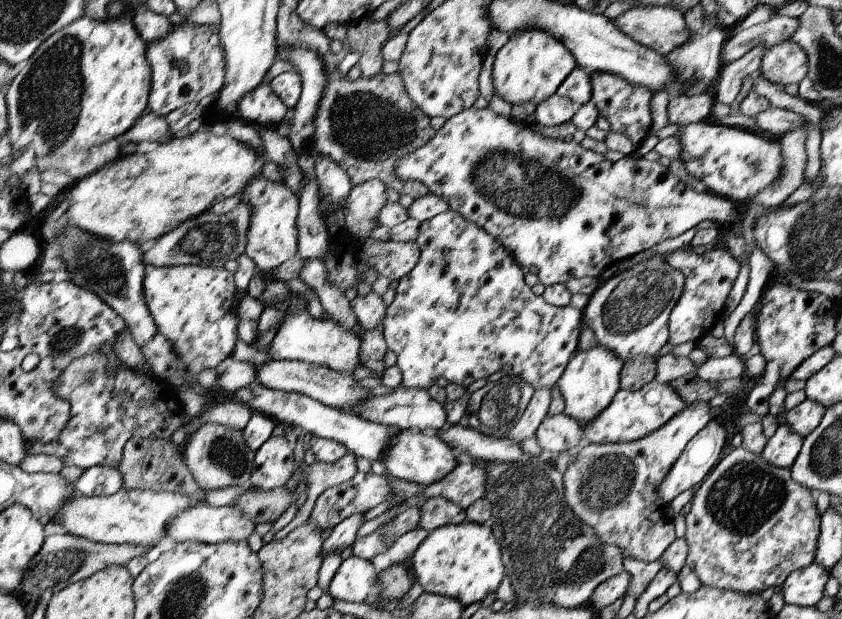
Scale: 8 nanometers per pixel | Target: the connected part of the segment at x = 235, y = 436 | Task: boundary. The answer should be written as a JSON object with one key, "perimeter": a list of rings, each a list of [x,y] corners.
{"perimeter":[[[218,423],[205,424],[188,438],[188,443],[185,444],[181,453],[185,460],[184,465],[203,491],[226,487],[252,488],[250,477],[255,451],[246,444],[242,431]]]}

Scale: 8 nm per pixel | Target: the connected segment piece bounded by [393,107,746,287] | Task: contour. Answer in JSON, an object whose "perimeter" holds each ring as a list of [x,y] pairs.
{"perimeter":[[[472,107],[450,117],[444,123],[444,126],[439,128],[436,134],[424,146],[417,148],[414,152],[401,156],[397,160],[393,171],[401,181],[412,179],[425,184],[430,192],[443,198],[448,203],[450,210],[459,213],[466,220],[472,221],[474,224],[482,227],[488,234],[497,238],[500,244],[514,255],[520,266],[526,266],[526,268],[536,266],[536,268],[539,268],[537,275],[540,282],[546,287],[556,283],[565,284],[571,278],[582,278],[583,276],[601,279],[602,272],[608,266],[619,264],[635,254],[640,254],[640,252],[656,246],[658,242],[668,240],[668,238],[676,238],[676,236],[684,234],[686,230],[690,230],[693,226],[700,224],[702,220],[712,220],[712,222],[725,229],[731,224],[742,222],[746,214],[745,209],[740,204],[736,204],[729,198],[718,196],[708,190],[697,192],[689,188],[688,185],[684,185],[668,167],[665,167],[658,161],[649,161],[644,157],[636,157],[632,154],[613,162],[605,158],[602,153],[587,150],[580,143],[576,143],[573,140],[565,142],[564,140],[543,138],[540,134],[533,133],[530,130],[530,126],[512,122],[509,117],[494,114],[490,107],[482,110],[474,110]]]}

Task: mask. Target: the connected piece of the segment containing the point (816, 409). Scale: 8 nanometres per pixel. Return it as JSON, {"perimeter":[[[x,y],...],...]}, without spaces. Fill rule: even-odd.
{"perimeter":[[[805,399],[798,406],[776,416],[778,424],[783,422],[799,434],[803,440],[819,425],[826,408],[816,401]]]}

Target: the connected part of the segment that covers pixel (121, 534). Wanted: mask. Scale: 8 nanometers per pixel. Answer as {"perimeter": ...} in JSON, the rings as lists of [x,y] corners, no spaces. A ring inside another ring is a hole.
{"perimeter":[[[171,484],[158,492],[120,488],[108,496],[89,497],[76,493],[61,506],[51,523],[60,524],[62,528],[66,528],[67,533],[95,543],[155,546],[166,536],[166,525],[190,505],[193,505],[192,500],[172,490]]]}

